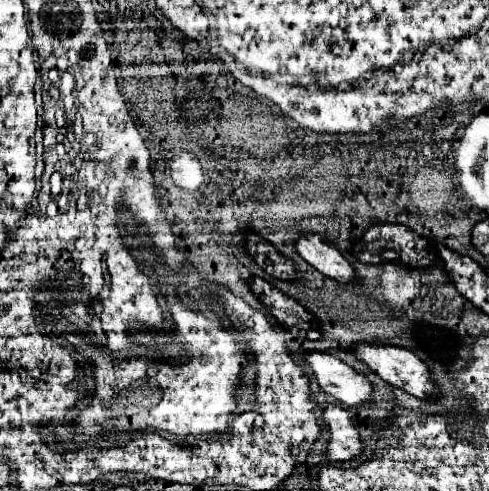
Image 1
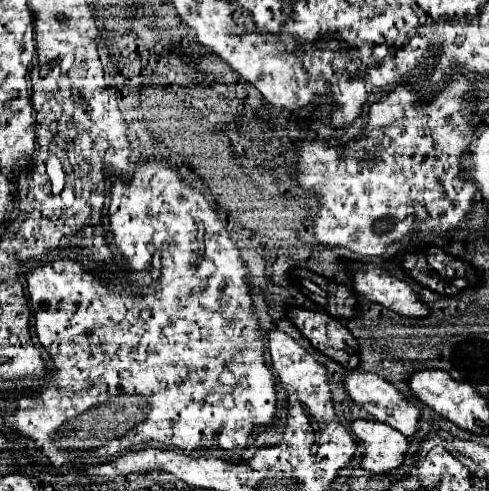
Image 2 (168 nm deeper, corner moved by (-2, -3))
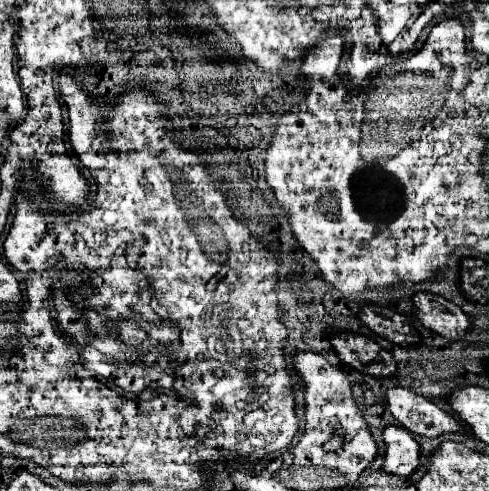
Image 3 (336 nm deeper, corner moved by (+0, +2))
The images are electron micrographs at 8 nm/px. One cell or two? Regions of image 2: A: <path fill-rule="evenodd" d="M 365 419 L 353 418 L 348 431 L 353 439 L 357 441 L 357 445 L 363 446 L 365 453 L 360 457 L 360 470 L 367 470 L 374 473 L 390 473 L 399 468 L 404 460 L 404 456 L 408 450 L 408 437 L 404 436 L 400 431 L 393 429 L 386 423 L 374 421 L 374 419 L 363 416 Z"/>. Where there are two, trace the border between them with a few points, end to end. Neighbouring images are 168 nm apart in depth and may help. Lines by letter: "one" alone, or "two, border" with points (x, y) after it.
A: one

